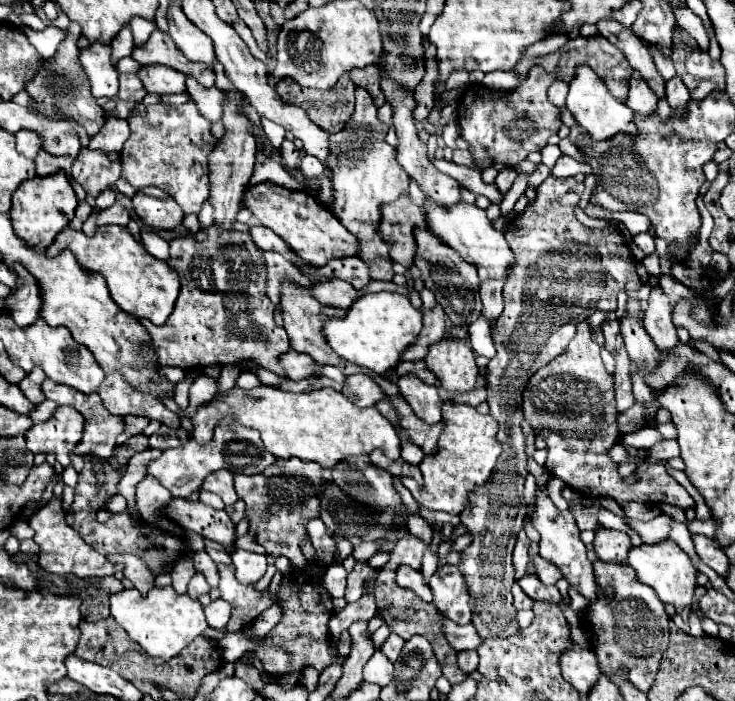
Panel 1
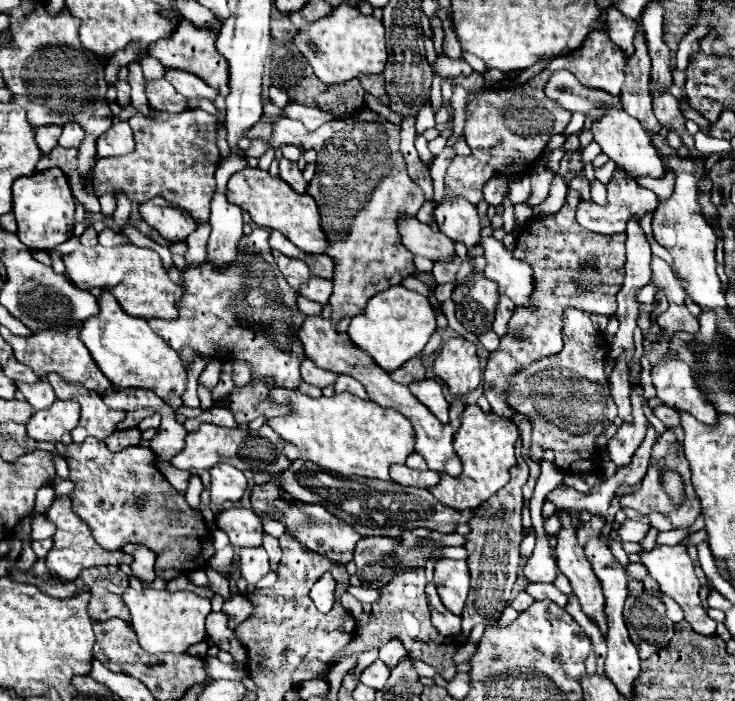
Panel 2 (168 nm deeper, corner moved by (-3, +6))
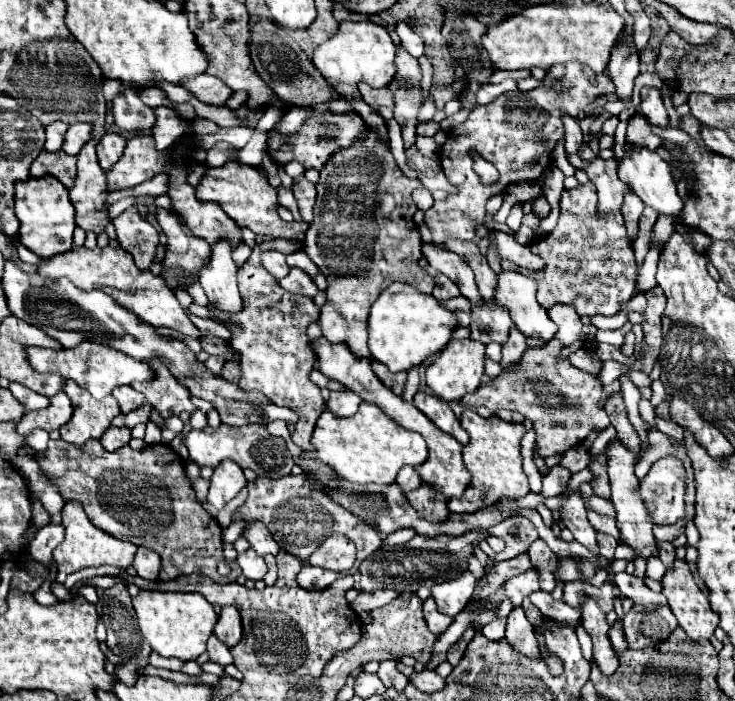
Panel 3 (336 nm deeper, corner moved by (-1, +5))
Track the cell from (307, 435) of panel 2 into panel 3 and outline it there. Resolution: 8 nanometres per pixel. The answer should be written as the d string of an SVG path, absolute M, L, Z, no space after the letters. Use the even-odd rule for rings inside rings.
M366 401L360 403L360 409L352 417L336 417L324 409L316 421L312 433L312 451L302 451L302 459L318 459L320 463L330 465L336 475L350 479L352 483L394 483L402 465L420 465L428 457L426 443L422 435L402 429L396 421L390 421L382 409Z

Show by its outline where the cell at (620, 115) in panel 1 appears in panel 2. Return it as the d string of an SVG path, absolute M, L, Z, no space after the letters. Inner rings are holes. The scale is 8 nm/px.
M606 106L606 116L600 118L598 122L592 124L592 134L594 140L600 144L602 152L616 162L616 166L624 168L628 176L632 178L664 178L664 164L658 156L658 150L654 148L652 138L644 132L644 128L640 128L638 120L632 120L632 116L628 116L624 110L616 110L612 106Z

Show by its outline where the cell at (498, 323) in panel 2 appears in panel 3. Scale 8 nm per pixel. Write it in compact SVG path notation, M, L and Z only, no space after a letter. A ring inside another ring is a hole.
M512 325L508 333L508 341L502 343L502 361L500 361L502 369L508 369L512 363L520 361L520 357L524 355L524 349L526 349L526 339Z

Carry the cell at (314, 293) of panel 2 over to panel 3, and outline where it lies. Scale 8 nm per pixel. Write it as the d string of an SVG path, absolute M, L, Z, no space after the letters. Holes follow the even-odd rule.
M290 269L290 273L284 279L280 279L280 285L290 293L298 293L306 297L316 297L320 291L312 281L312 277L308 273L302 273L302 269Z

